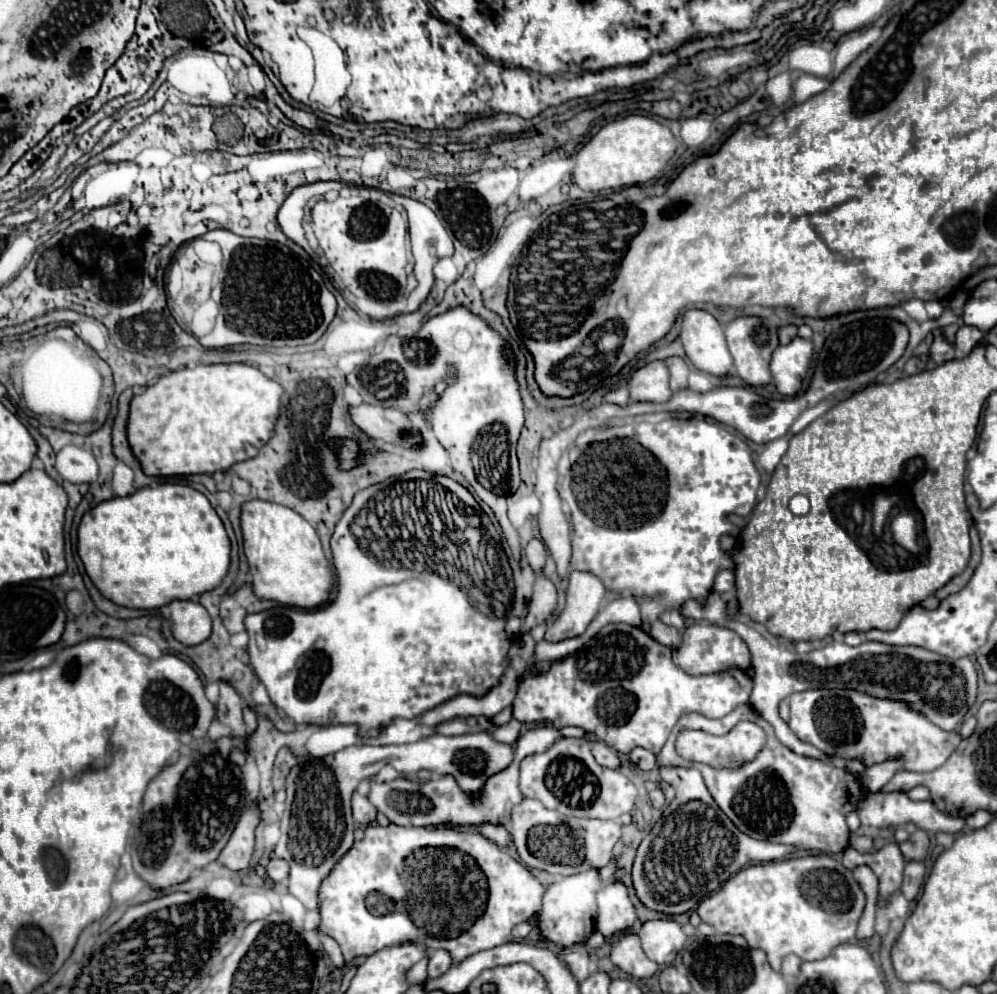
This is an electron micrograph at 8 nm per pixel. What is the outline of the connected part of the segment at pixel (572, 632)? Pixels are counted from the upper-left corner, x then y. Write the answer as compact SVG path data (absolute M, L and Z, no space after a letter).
M571 572L567 588L567 604L559 614L559 618L547 628L545 640L561 642L567 638L581 636L591 624L591 620L597 616L605 592L607 590L603 582L599 582L599 578L595 578L593 574Z

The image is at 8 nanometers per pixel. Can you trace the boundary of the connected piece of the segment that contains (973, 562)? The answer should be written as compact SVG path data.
M975 538L975 540L971 540L973 542L973 552L971 552L971 560L969 560L969 564L967 564L967 568L963 570L963 574L959 574L959 576L955 576L947 586L943 586L935 596L939 598L939 600L943 600L943 598L947 598L949 594L955 594L955 592L959 592L967 582L969 582L969 578L973 576L973 572L975 572L975 568L977 568L977 564L979 564L979 560L981 560L981 546L979 546L979 538Z

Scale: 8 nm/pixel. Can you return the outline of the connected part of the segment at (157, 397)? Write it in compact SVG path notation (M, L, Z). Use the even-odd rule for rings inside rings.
M245 362L175 370L161 376L155 386L149 386L143 394L137 394L131 400L127 438L133 454L143 466L143 472L149 476L213 474L217 470L231 468L235 462L257 456L275 432L275 424L281 414L281 396L283 386L277 380Z

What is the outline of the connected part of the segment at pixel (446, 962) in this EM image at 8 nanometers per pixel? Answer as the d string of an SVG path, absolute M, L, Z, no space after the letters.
M435 950L429 956L429 966L427 966L427 974L429 978L437 978L439 974L445 974L447 968L451 968L453 960L445 950Z

